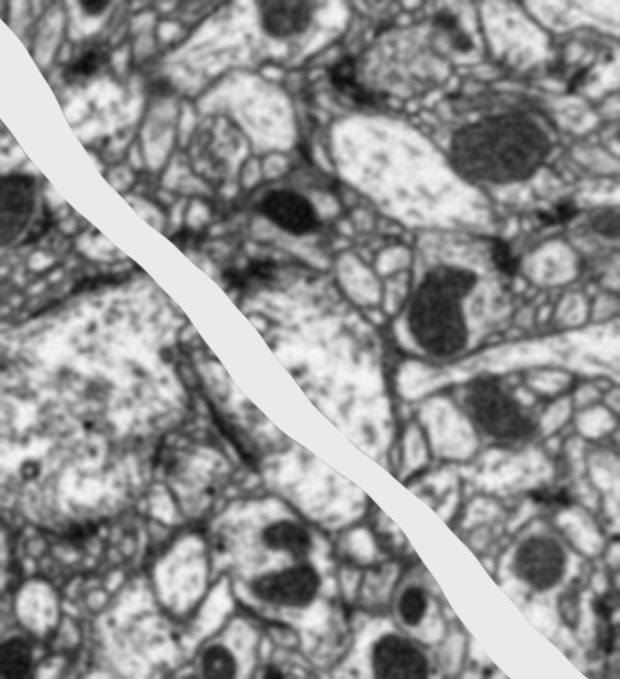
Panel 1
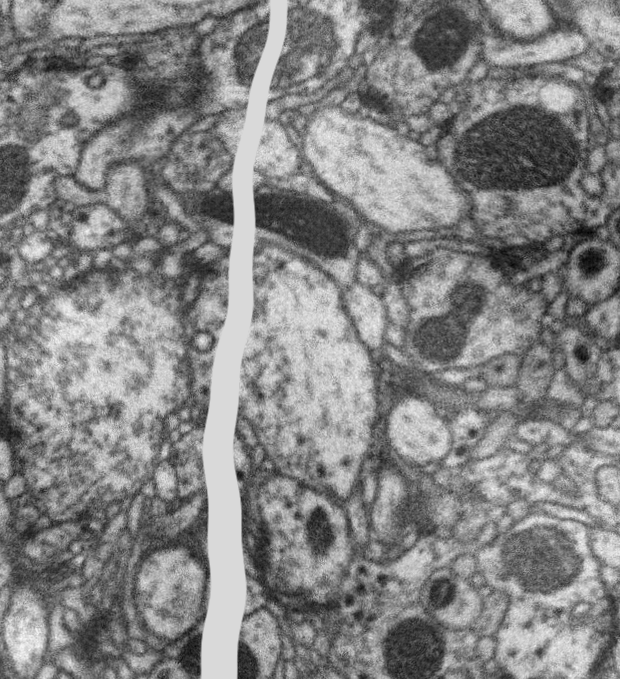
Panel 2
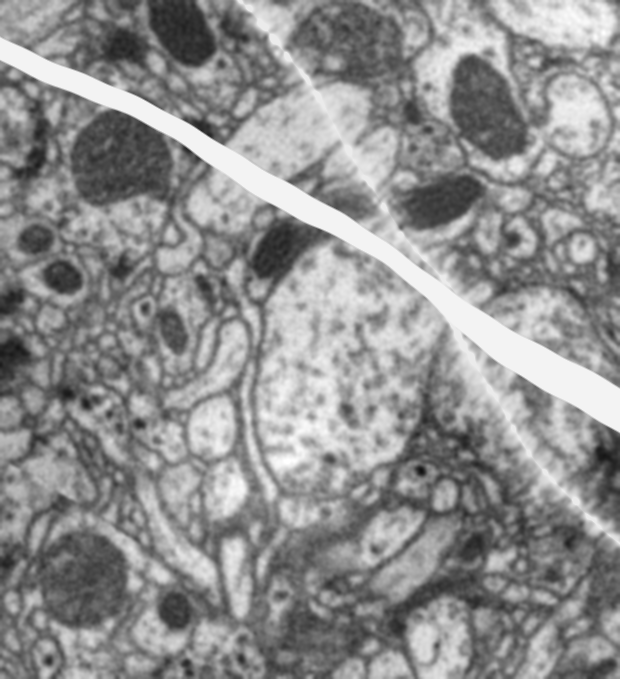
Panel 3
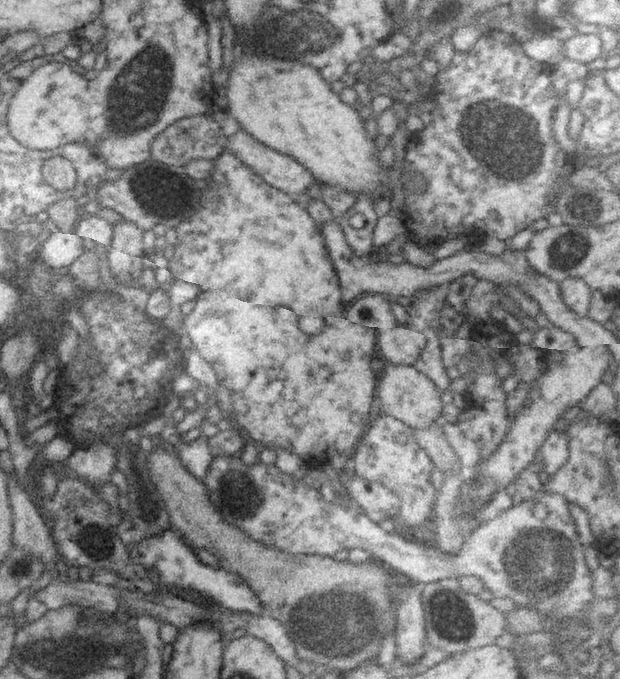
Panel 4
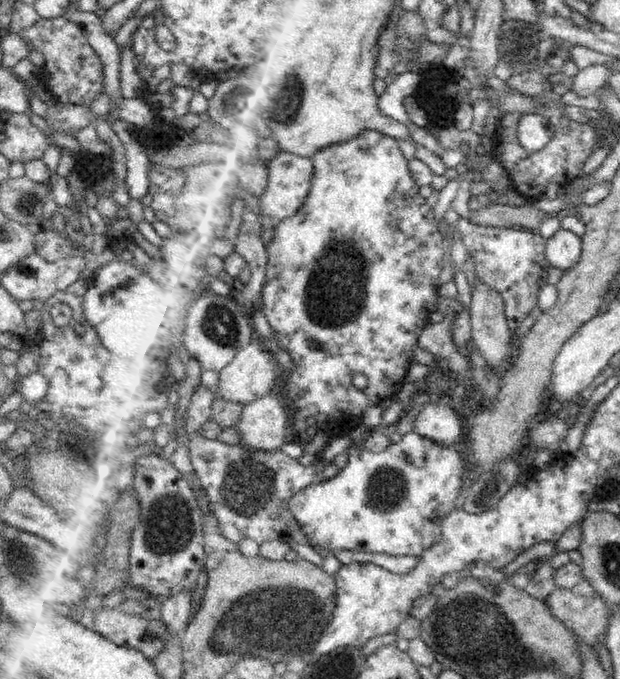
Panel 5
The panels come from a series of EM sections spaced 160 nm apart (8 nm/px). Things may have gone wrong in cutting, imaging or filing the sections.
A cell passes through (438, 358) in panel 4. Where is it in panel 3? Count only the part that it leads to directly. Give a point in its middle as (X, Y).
(206, 342)

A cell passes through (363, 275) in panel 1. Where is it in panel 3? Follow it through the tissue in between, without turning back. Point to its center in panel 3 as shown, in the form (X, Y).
(232, 346)

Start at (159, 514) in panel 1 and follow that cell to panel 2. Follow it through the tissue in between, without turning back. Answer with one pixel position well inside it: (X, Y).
(165, 478)

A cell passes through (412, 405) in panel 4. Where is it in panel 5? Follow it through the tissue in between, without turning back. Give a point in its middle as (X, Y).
(252, 375)

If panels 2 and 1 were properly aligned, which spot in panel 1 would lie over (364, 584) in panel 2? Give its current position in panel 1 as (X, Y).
(348, 591)

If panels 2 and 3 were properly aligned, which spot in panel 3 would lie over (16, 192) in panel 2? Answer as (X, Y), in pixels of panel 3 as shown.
(591, 195)

